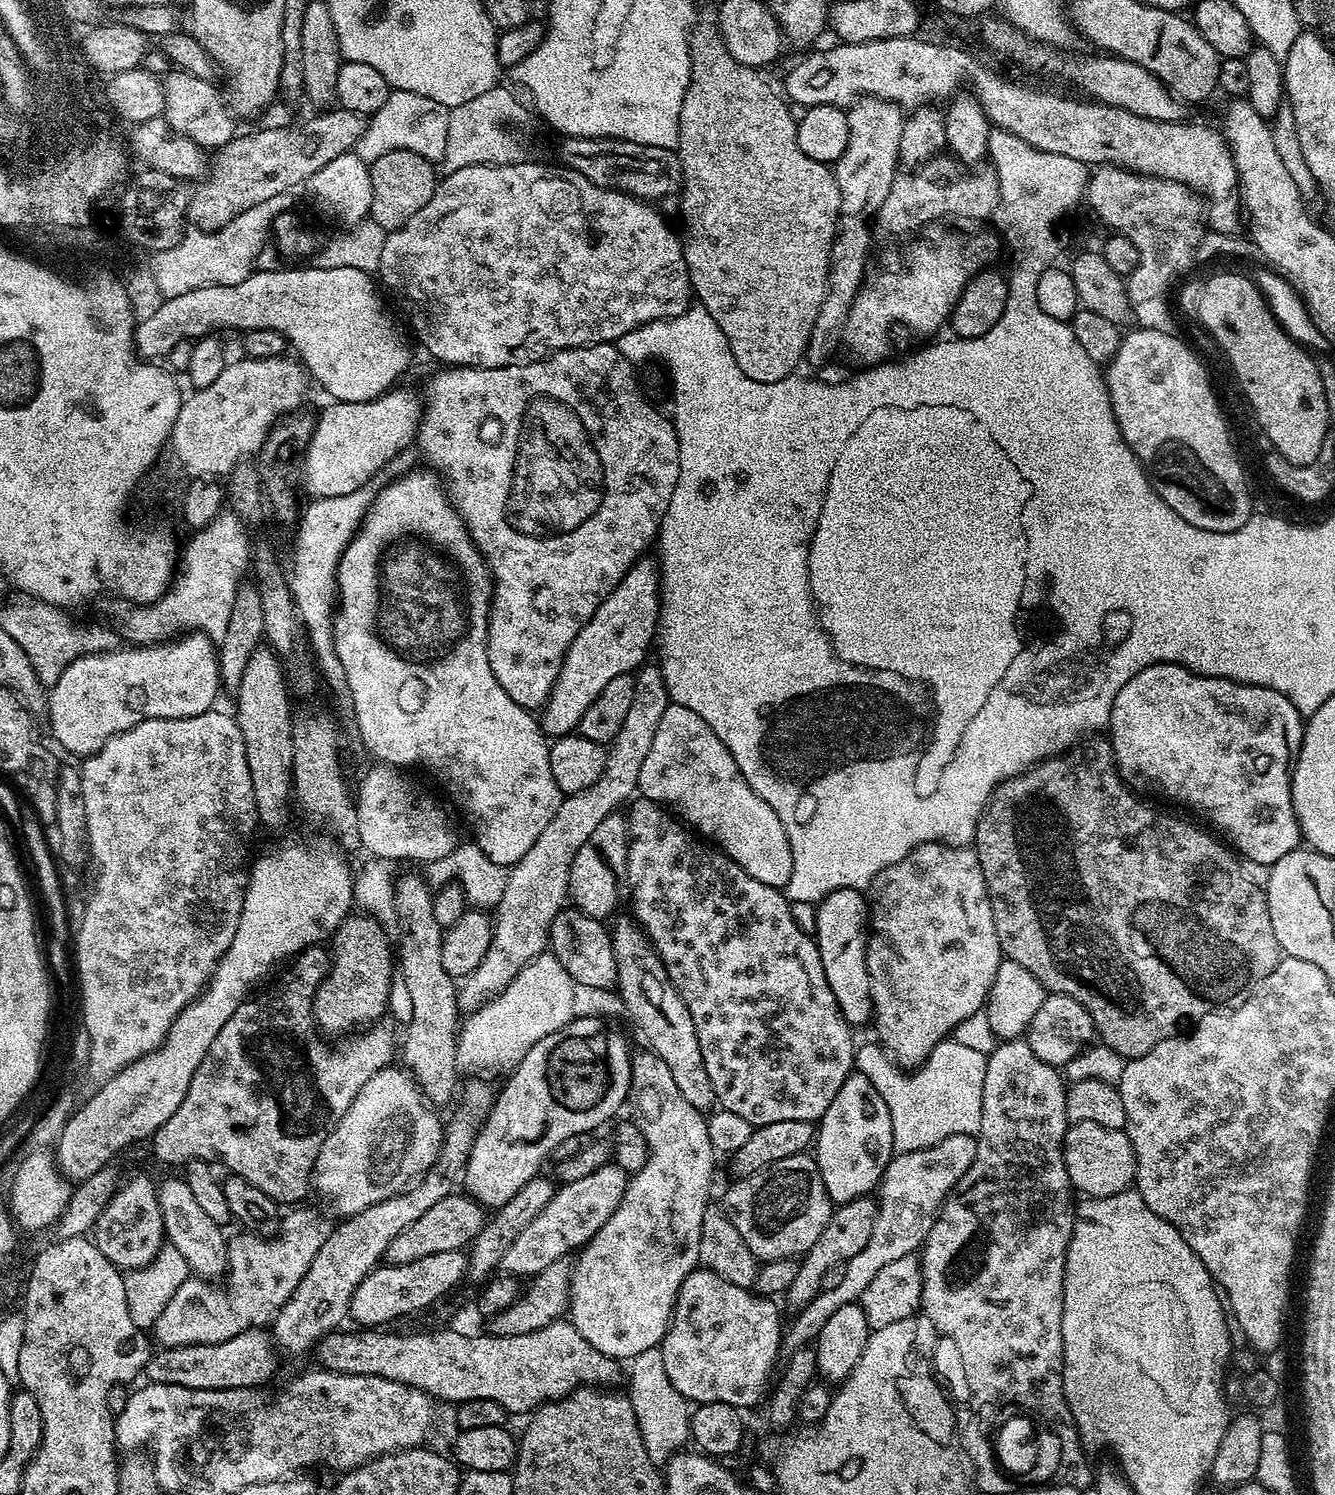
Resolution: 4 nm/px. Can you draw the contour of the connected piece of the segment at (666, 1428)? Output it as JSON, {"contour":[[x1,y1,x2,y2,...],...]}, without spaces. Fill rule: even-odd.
{"contour":[[659,1348,642,1350,642,1354,627,1361,626,1380,628,1376,628,1388,626,1395,634,1406,634,1414,638,1422,638,1430,642,1434,642,1442,646,1446,646,1454,658,1466,667,1465,668,1459,689,1443,692,1431,692,1417,690,1415,689,1401,670,1382,666,1374,664,1356]]}

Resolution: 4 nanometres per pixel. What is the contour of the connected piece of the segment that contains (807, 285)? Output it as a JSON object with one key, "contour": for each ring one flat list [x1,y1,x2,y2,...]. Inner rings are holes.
{"contour":[[697,19,692,26,692,32,688,35,688,45,690,46,690,86,686,86,686,98,682,98,682,114,678,118,678,146,675,151,680,157,680,169,682,170,682,187,678,193,678,201,680,200,680,216,684,219,684,232,682,228,682,243,684,245,684,257,688,266,688,277,692,283,692,290,695,299,704,307,710,314,710,318,714,318,714,322,718,322,718,326,722,330,722,334,726,334,726,338,730,342,730,350,734,354,734,362,742,370,742,374,746,374,746,378,754,378,754,382,778,382,782,378,793,375,797,371,796,363,805,359,808,351,808,339,814,330,814,322,818,318,818,310,822,310,822,302,828,293,828,267,830,266,830,254,832,253,832,241,836,238,836,230,840,222,840,207,842,206,842,194,838,190,838,182,836,181,835,171,829,165,822,162,814,162,814,158,802,154,802,146,798,146,798,130,796,129,797,117,792,116,793,109,790,107,789,101,785,99,779,91,776,92,770,85,764,81,765,73,758,68,751,68,742,62,738,62,738,58,734,58,734,54,730,54,730,50,726,46,726,42,722,38,719,26,715,19,704,20]]}

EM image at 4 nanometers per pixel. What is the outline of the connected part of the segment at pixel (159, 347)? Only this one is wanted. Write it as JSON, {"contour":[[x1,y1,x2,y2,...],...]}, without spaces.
{"contour":[[309,266,309,268,284,268,282,270,262,270,260,272,259,270,254,270,247,278,242,280,242,282,238,282,238,284,200,287,190,290,190,292,185,292,185,294,179,294,179,296,163,299,160,308,158,308,151,317,137,323,135,327,136,350,143,359,149,362,156,362,161,358,167,357,168,352,172,350,178,342,185,339,197,340,202,336,213,333,216,330,213,328,234,328,238,330,238,332,252,331,254,329,274,330,287,338,291,351,295,353,300,363,308,369,309,377,311,377,315,383,317,380,317,382,332,395,330,397,333,401,340,401,342,403,366,403,368,400,377,399,399,381,396,379,407,370,408,359,412,356,412,352,408,349,408,344,405,341,405,334,398,326,397,320,388,312,380,294,381,289,379,285,377,284,376,286,375,283,377,284,377,281,369,273,362,270,355,270,355,268,324,269]]}

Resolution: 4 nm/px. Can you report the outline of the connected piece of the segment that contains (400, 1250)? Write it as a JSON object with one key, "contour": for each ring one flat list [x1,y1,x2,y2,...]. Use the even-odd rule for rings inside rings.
{"contour":[[450,1194,442,1198,442,1202,434,1202,422,1218,410,1222,394,1242,384,1251,384,1260,389,1265,418,1262,418,1258,426,1258,429,1254,446,1254,446,1250,455,1252,467,1249,476,1236,484,1229,486,1209,483,1204,473,1200,467,1194]]}

